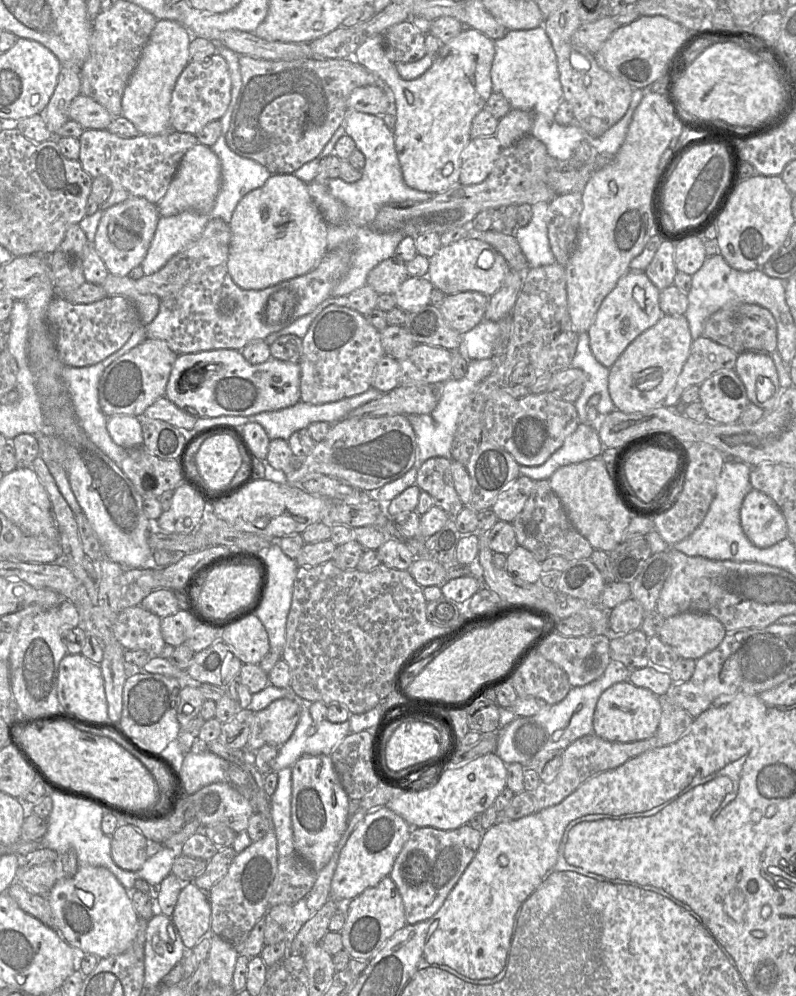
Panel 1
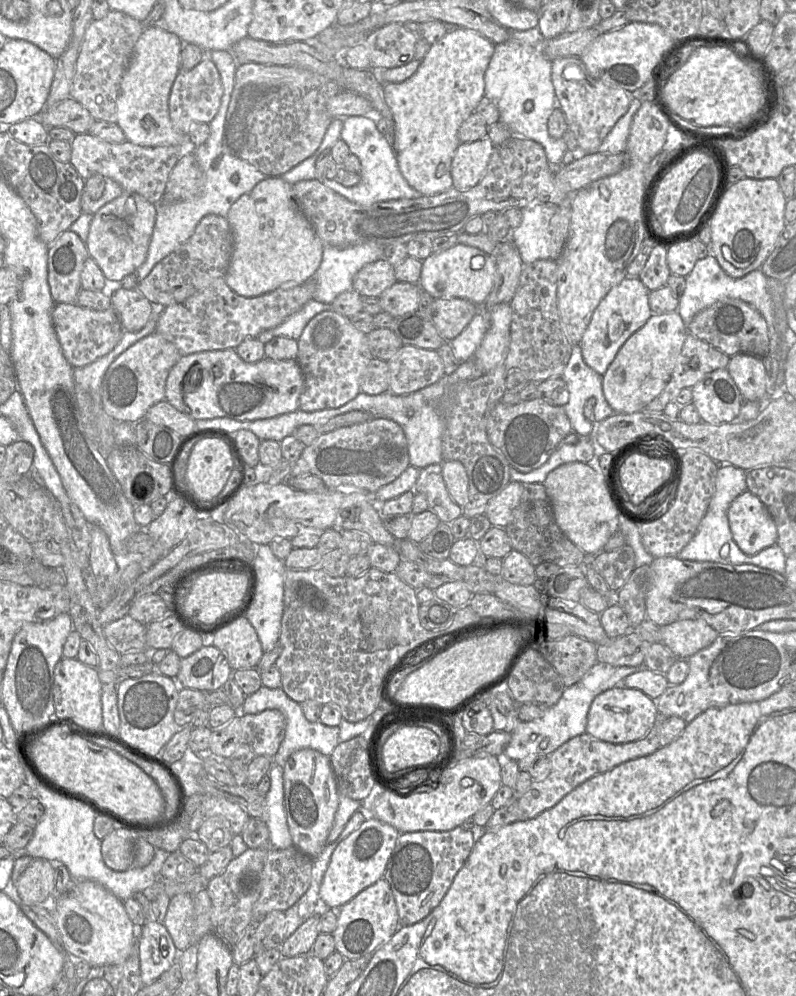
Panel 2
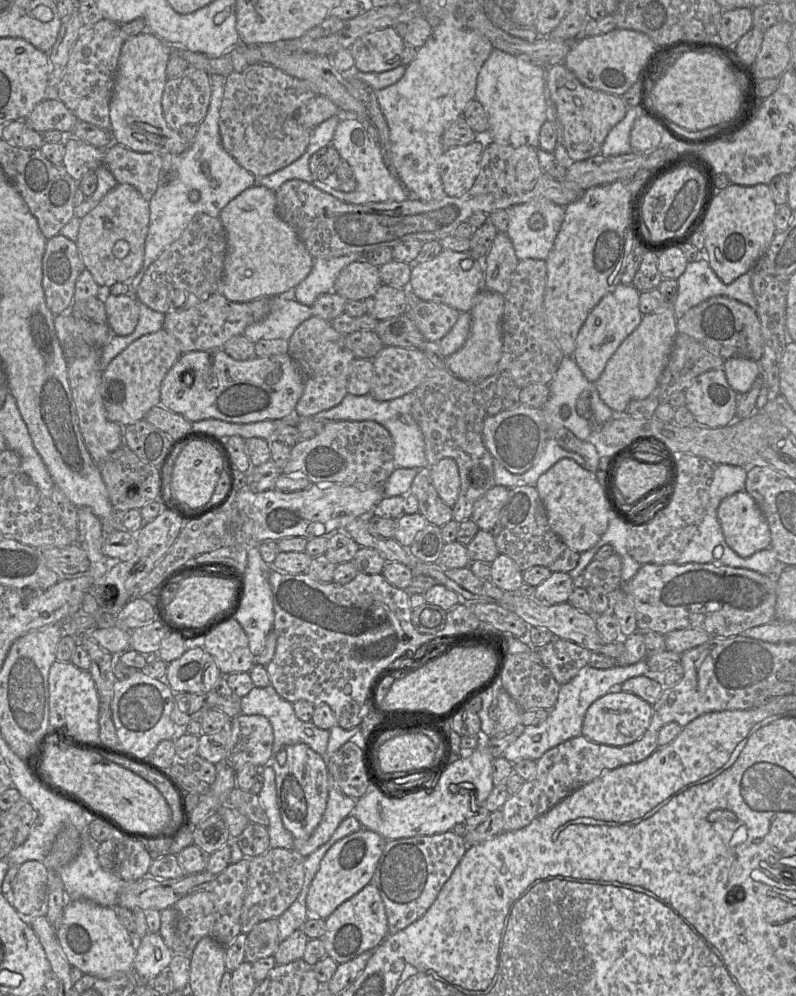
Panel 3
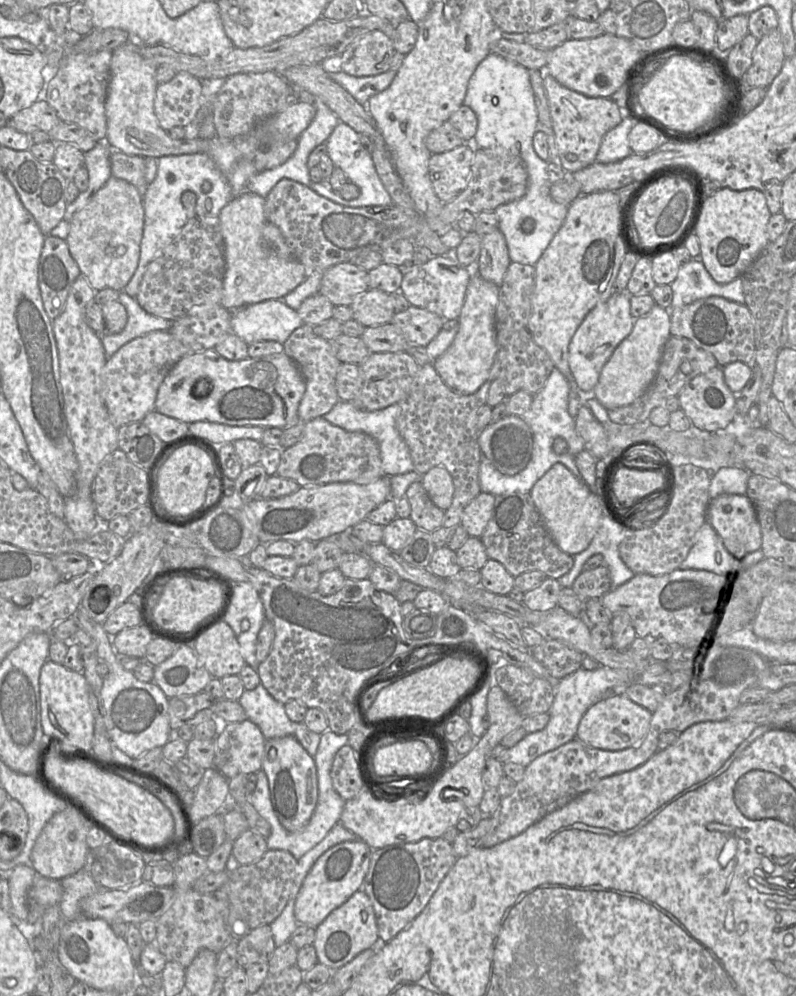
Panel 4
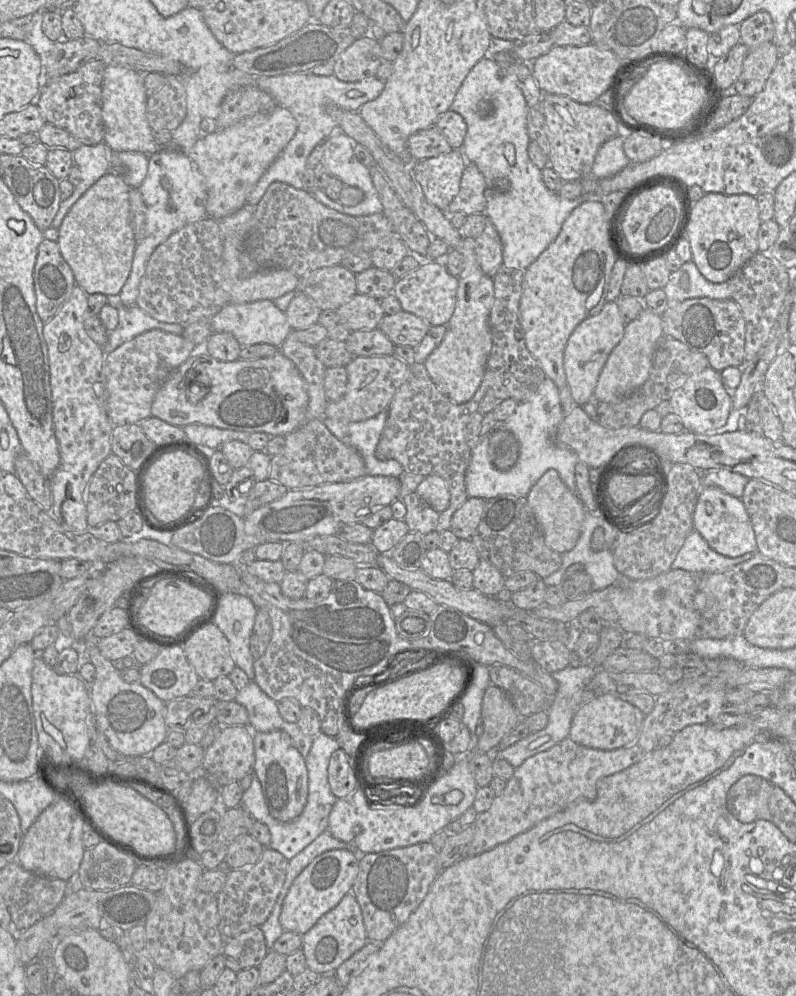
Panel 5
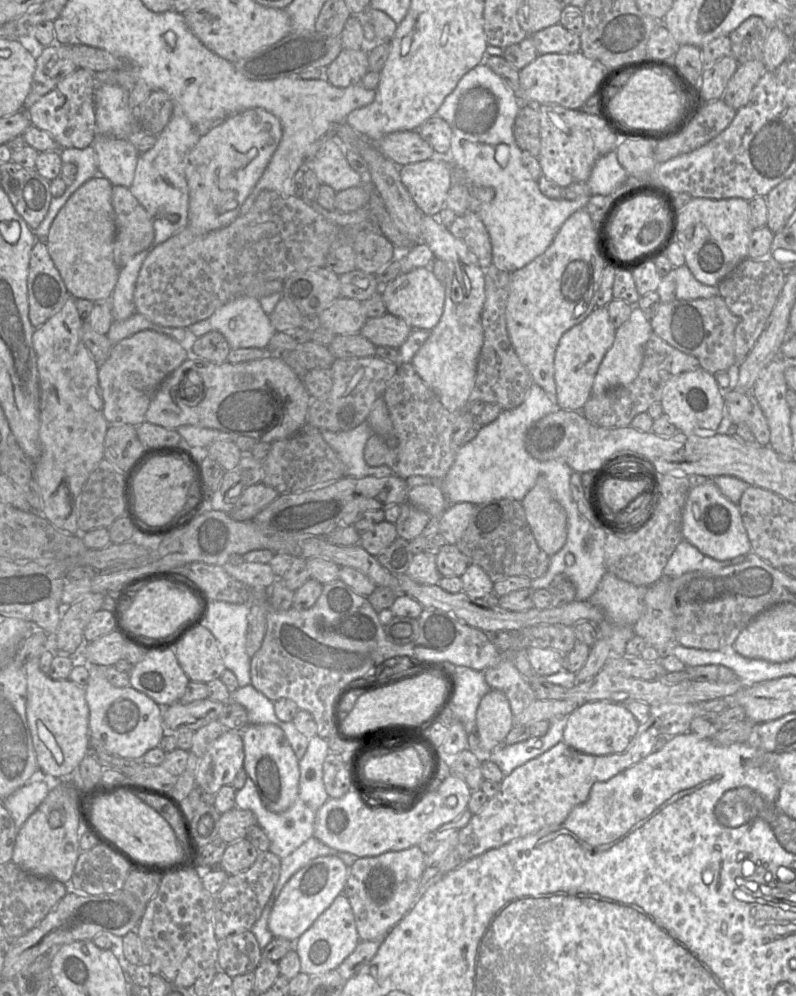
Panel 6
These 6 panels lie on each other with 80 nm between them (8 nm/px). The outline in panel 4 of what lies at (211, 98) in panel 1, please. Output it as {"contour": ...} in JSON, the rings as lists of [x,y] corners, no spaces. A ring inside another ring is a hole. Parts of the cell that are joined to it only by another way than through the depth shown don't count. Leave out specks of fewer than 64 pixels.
{"contour":[[[179,72],[167,83],[158,85],[154,112],[162,129],[185,127],[201,108],[202,82],[188,72]]]}

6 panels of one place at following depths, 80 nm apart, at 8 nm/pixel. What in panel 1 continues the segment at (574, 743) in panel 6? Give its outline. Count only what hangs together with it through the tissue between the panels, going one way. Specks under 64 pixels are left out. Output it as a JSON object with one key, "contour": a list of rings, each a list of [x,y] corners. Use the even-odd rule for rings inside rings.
{"contour":[[[629,680],[607,688],[599,697],[593,716],[593,733],[611,742],[636,742],[653,737],[662,714],[659,697]]]}

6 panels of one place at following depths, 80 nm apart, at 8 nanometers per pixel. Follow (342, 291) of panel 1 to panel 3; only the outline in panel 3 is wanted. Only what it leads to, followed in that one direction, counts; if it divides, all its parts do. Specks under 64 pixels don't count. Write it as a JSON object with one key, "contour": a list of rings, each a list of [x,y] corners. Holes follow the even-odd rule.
{"contour":[[[343,117],[333,136],[331,145],[338,151],[342,160],[348,162],[353,171],[357,186],[352,192],[335,190],[325,182],[314,179],[312,185],[333,197],[350,204],[375,202],[400,202],[413,197],[401,181],[386,167],[379,146],[369,137],[363,120],[356,117]],[[362,253],[317,258],[310,274],[290,294],[297,302],[311,307],[319,296],[334,291],[335,281],[346,266],[360,260],[363,260]]]}

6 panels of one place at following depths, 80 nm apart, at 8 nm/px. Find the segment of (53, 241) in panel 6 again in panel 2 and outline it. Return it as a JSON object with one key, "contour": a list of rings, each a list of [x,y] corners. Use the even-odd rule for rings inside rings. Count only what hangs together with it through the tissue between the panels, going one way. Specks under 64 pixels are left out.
{"contour":[[[124,191],[93,215],[85,244],[89,256],[100,267],[107,282],[120,282],[142,265],[147,256],[155,219],[156,204],[129,191]]]}

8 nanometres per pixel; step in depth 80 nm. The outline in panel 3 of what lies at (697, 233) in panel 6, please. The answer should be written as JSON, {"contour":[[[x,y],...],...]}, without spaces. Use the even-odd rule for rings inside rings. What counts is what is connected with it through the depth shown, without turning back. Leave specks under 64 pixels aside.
{"contour":[[[731,184],[716,194],[710,194],[699,229],[704,236],[709,265],[724,283],[729,284],[750,271],[764,255],[776,234],[777,207],[768,184]]]}

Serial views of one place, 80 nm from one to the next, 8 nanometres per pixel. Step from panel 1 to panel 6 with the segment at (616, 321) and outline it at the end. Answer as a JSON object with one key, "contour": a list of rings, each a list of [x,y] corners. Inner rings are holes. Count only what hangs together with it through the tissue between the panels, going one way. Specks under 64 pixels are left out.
{"contour":[[[606,306],[596,307],[583,321],[568,329],[560,338],[554,356],[556,405],[559,409],[581,411],[592,395],[592,385],[597,370],[613,344],[616,327],[611,323]]]}

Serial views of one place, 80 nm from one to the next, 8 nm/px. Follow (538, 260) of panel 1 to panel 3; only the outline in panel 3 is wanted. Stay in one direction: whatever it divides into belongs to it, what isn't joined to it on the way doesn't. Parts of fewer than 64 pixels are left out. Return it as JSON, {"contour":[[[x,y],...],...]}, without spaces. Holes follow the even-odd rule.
{"contour":[[[543,198],[532,199],[509,209],[509,223],[506,231],[519,260],[545,260],[554,244],[565,215],[565,207]]]}

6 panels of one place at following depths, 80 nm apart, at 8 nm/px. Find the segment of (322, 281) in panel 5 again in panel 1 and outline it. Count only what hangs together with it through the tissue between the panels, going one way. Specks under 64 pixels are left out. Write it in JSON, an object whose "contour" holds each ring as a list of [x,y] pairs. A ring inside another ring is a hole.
{"contour":[[[394,255],[369,272],[366,285],[371,286],[379,295],[393,294],[408,278],[406,263]]]}

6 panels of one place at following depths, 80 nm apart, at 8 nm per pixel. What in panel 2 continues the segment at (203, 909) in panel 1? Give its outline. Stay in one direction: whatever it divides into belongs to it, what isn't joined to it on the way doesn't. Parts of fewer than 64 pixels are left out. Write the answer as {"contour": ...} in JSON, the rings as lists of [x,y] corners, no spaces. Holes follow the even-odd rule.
{"contour":[[[178,894],[171,898],[163,923],[179,952],[194,944],[193,895]]]}

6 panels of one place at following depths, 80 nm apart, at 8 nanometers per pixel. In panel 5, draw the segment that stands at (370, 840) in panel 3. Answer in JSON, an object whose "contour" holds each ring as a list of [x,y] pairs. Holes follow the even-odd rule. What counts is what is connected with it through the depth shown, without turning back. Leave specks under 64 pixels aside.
{"contour":[[[333,849],[317,856],[294,880],[283,901],[279,921],[284,931],[299,935],[308,932],[324,914],[351,892],[358,868],[359,859],[347,849]]]}

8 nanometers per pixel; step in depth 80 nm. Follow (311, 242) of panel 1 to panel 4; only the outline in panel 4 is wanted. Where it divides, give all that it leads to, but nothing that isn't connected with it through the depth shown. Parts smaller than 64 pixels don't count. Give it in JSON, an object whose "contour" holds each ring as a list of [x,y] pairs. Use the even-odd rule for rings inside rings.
{"contour":[[[244,191],[222,208],[218,216],[224,240],[226,268],[221,305],[228,310],[270,299],[283,299],[294,290],[308,272],[291,256],[280,230],[265,215],[265,198]]]}

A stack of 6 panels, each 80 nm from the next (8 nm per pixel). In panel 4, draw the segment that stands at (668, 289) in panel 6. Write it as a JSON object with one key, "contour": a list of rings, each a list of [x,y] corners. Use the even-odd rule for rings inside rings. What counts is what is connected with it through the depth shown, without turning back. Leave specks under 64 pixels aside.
{"contour":[[[700,258],[680,265],[670,286],[673,294],[670,309],[681,308],[696,300],[712,296],[741,304],[745,301],[741,277],[728,283],[718,283],[711,277]]]}

